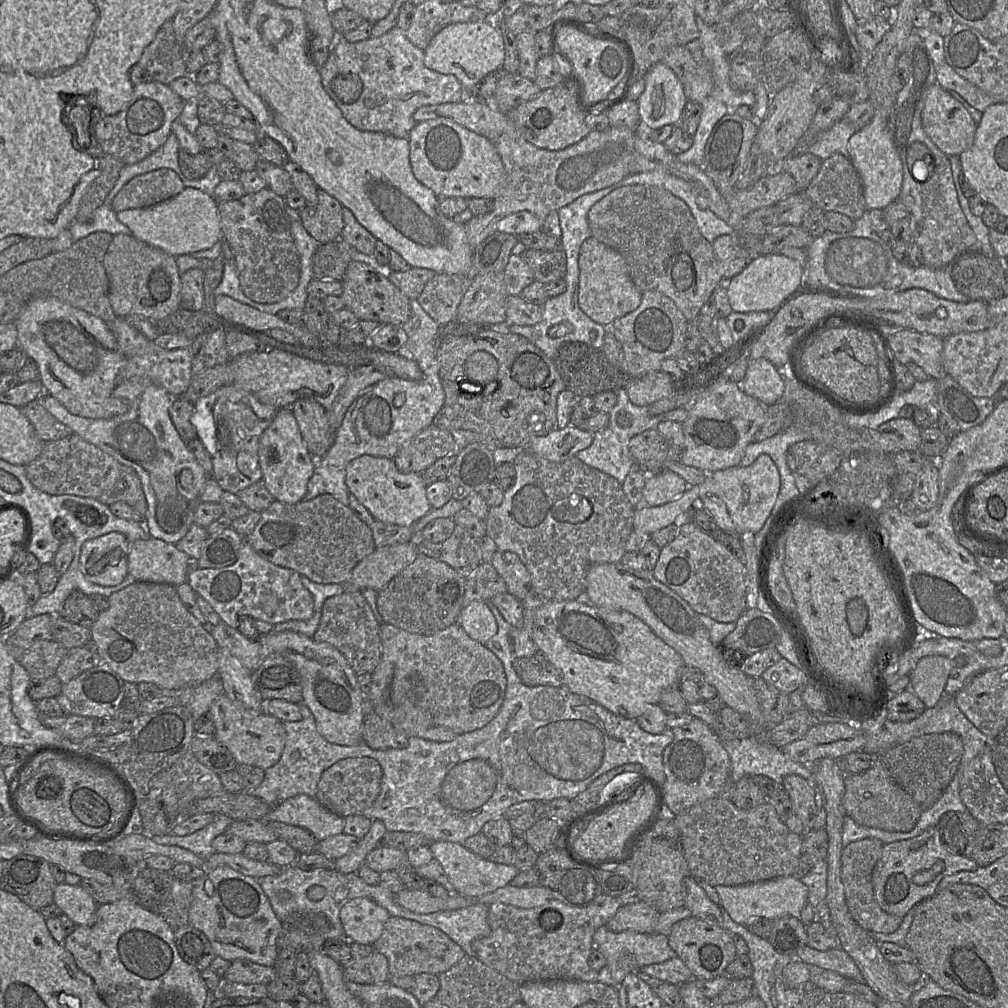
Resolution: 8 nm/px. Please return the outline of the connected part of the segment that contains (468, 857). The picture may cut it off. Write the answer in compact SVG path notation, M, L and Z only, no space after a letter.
M435 841L431 842L430 850L433 858L441 864L446 872L456 894L468 898L477 898L481 895L492 893L498 888L510 884L519 872L518 868L513 864L505 865L486 860L471 852L460 843Z

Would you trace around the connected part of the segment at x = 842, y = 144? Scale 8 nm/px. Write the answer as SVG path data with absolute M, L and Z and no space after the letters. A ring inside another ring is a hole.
M843 117L818 137L809 148L808 153L819 157L822 161L834 153L839 153L850 159L848 143L855 132L855 129Z

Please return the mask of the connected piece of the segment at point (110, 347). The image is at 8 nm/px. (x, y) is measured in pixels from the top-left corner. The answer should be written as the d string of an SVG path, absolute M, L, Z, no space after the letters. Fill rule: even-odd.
M36 296L13 322L18 333L16 348L36 362L44 392L56 398L70 413L90 419L109 419L128 411L127 401L113 396L114 388L121 381L125 357L105 321L55 297Z

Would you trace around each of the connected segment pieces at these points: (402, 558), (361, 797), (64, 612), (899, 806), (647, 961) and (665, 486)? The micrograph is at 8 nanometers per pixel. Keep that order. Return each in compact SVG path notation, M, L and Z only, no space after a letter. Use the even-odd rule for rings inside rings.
M414 542L376 548L354 567L346 588L356 591L371 588L378 592L413 563L418 554Z
M351 757L337 761L321 774L316 799L339 816L362 814L380 792L383 771L377 760L370 757Z
M74 590L64 601L59 616L69 622L91 629L98 614L99 611L91 597L80 590Z
M873 757L868 770L861 774L844 774L845 815L858 824L888 832L908 832L919 821L921 807L891 777L881 757Z
M606 925L596 930L593 944L606 959L606 965L598 972L598 981L615 987L621 984L628 973L639 973L639 970L646 965L661 963L677 956L669 946L667 935L633 930L613 932Z
M671 471L646 474L643 498L649 507L666 504L684 494L689 485Z

